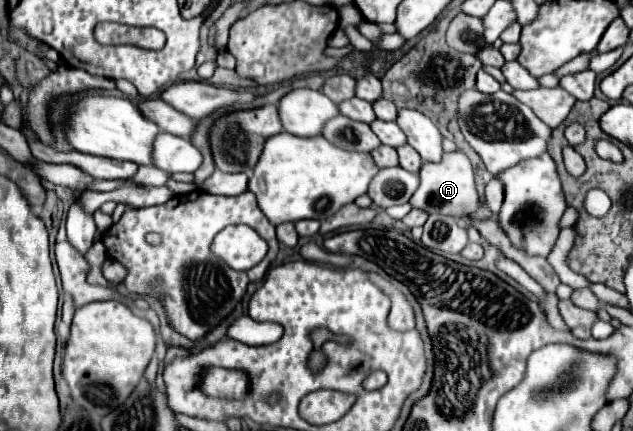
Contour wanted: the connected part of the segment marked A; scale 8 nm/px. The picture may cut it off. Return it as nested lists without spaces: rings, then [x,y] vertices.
[[[458,150],[458,152],[446,152],[440,162],[424,162],[420,168],[420,186],[410,198],[412,208],[420,208],[428,214],[440,212],[446,216],[462,218],[462,216],[472,216],[478,206],[482,206],[476,184],[474,184],[474,170],[470,160]]]

